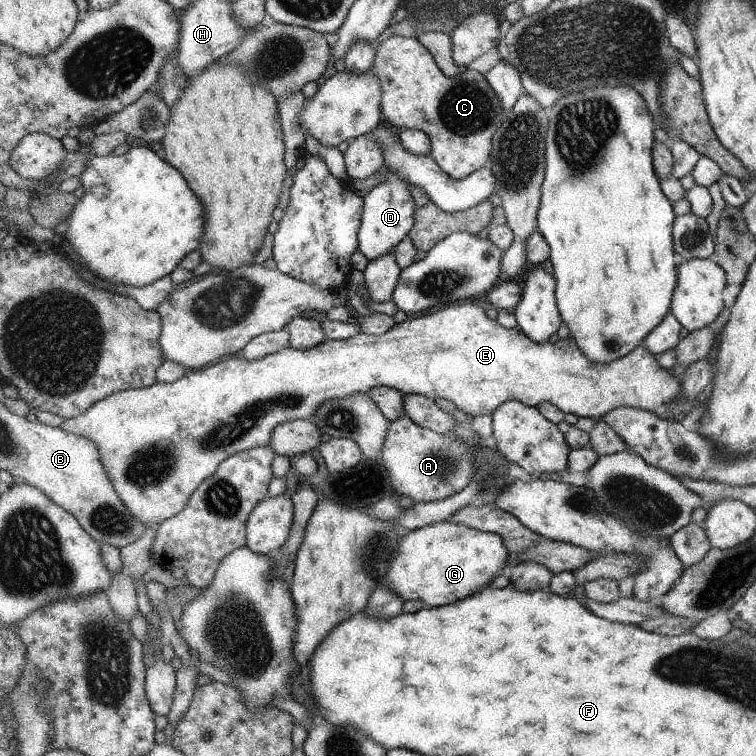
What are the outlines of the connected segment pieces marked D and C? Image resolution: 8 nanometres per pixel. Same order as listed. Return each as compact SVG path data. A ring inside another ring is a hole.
M384 170L387 172L386 177L368 194L364 196L364 214L363 214L363 226L360 226L359 239L360 239L360 252L370 260L376 260L388 252L393 253L394 250L399 246L399 242L407 236L408 233L415 226L415 212L416 204L415 199L412 198L413 185L404 182L402 178L398 178L396 174L392 174L390 170Z
M391 36L378 44L374 42L373 46L373 70L382 86L382 119L425 132L431 140L431 157L454 180L468 178L472 172L484 168L482 164L490 160L492 136L504 110L488 81L467 67L460 68L458 76L448 78L427 47L415 37Z

